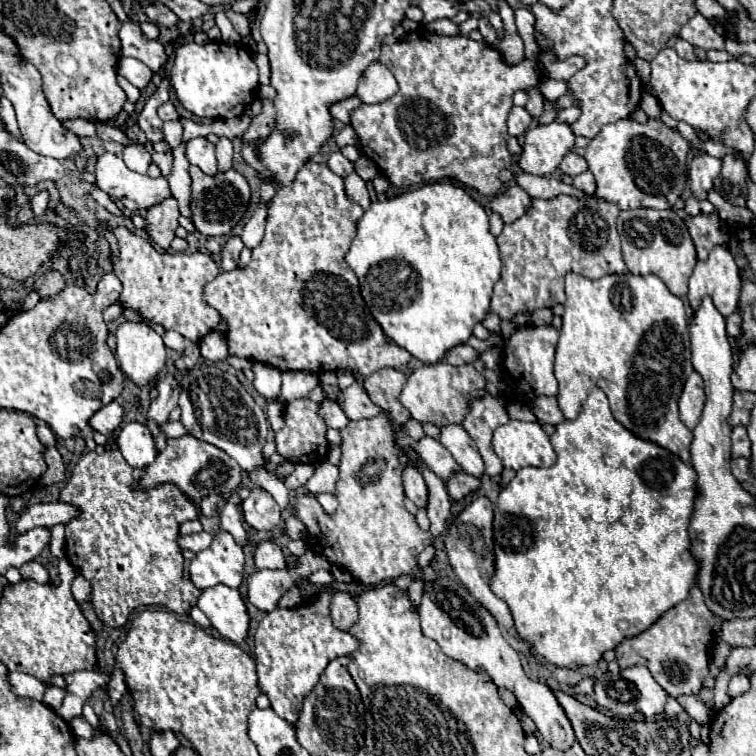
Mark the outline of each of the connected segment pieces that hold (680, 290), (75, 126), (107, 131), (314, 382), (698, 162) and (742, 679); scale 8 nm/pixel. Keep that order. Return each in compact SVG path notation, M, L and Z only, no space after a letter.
M657 209L621 211L619 235L623 243L623 259L631 273L635 275L653 273L667 285L667 289L673 295L677 297L687 295L687 279L697 263L697 255L695 255L695 245L689 239L689 231L681 217L677 217L671 209L667 211L657 211Z
M69 119L65 121L67 127L71 127L71 131L75 131L79 137L93 137L95 135L95 123L87 121L87 119Z
M104 123L96 124L96 134L103 141L115 141L123 144L124 146L134 144L134 142L128 138L126 133L122 132L119 128L111 127Z
M285 371L283 373L281 393L279 393L277 401L283 403L283 405L289 405L295 399L307 397L317 385L319 385L319 379L317 379L315 373L307 373L307 371Z
M703 155L703 157L695 157L691 161L689 167L689 181L691 181L691 193L695 199L705 201L707 193L713 189L713 181L721 171L721 161L711 157L711 155Z
M739 673L739 676L733 676L729 682L729 695L735 697L735 695L741 695L750 688L750 680L748 676Z

